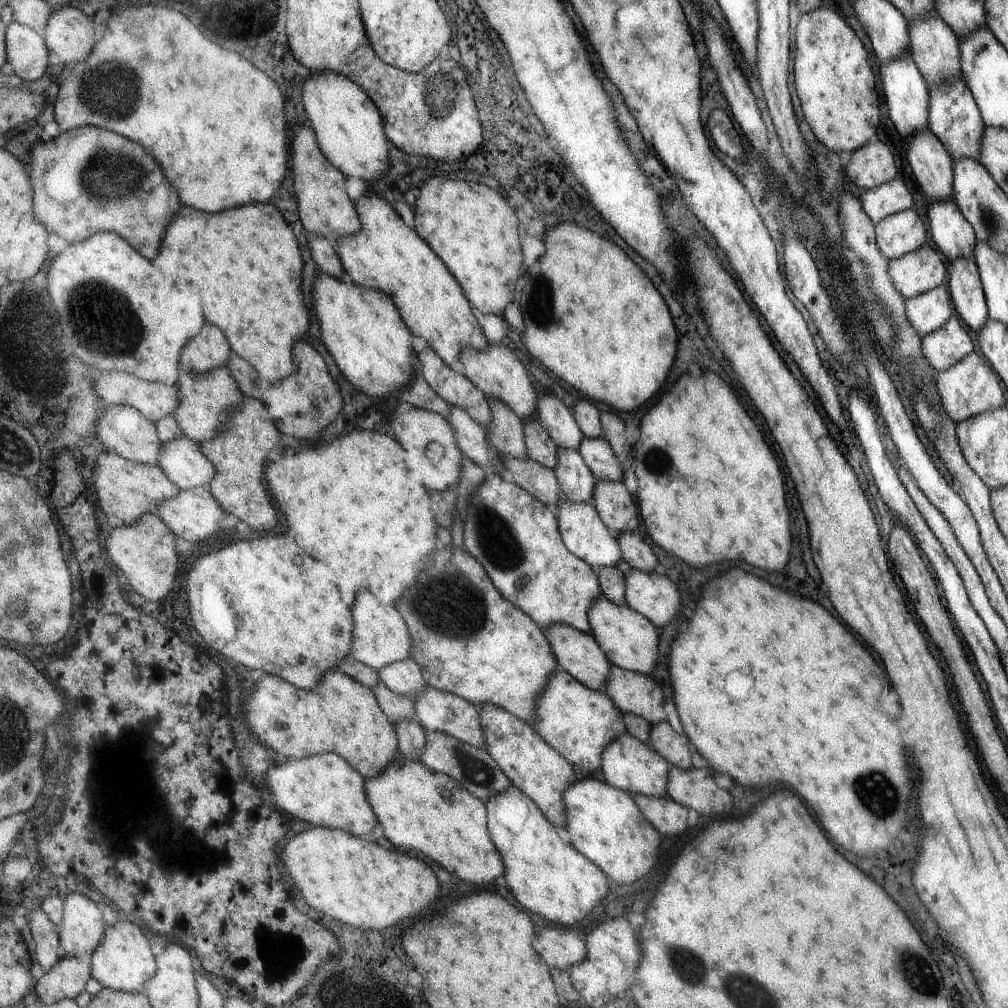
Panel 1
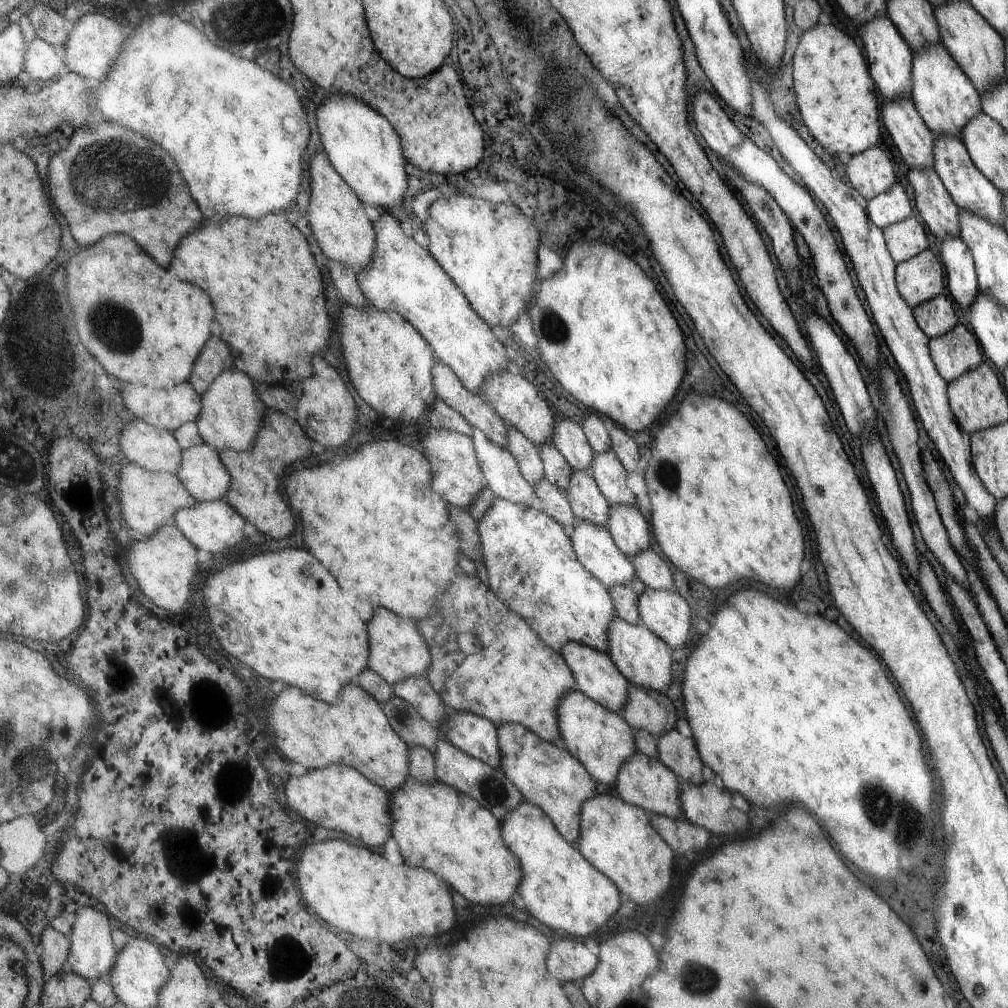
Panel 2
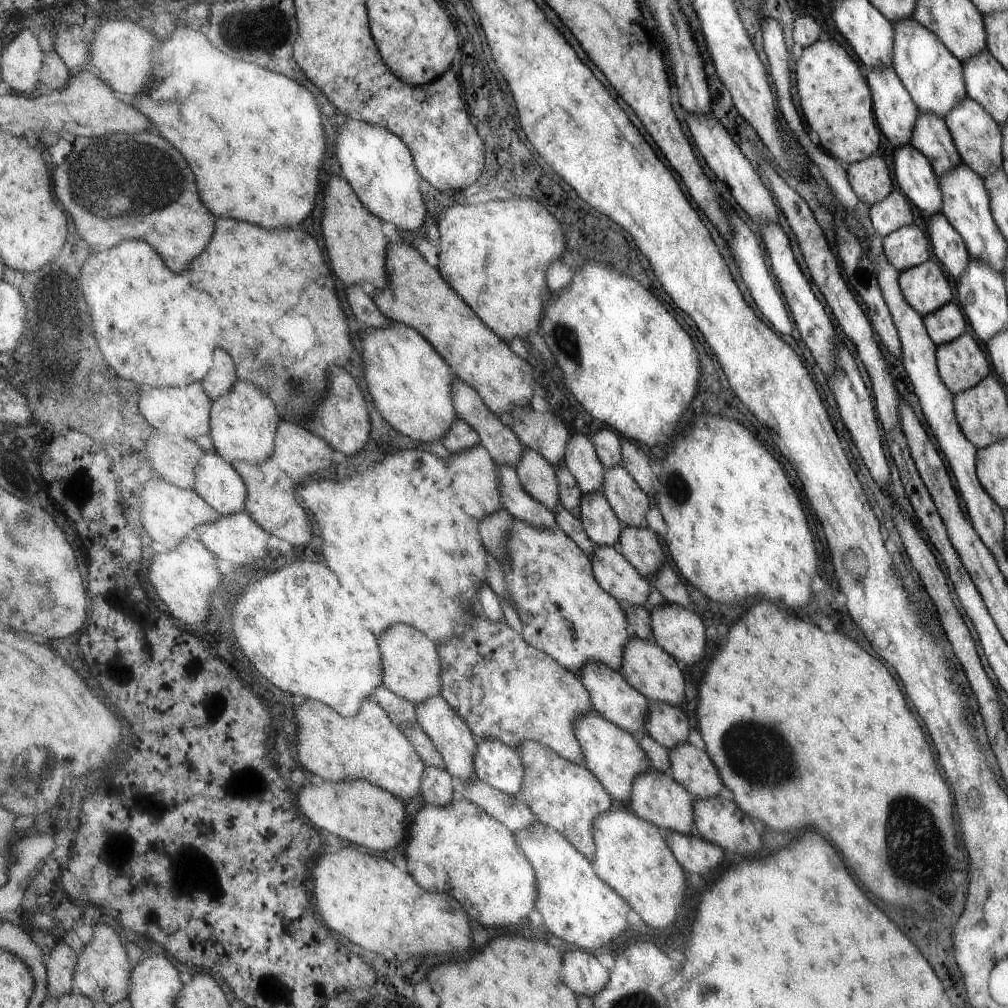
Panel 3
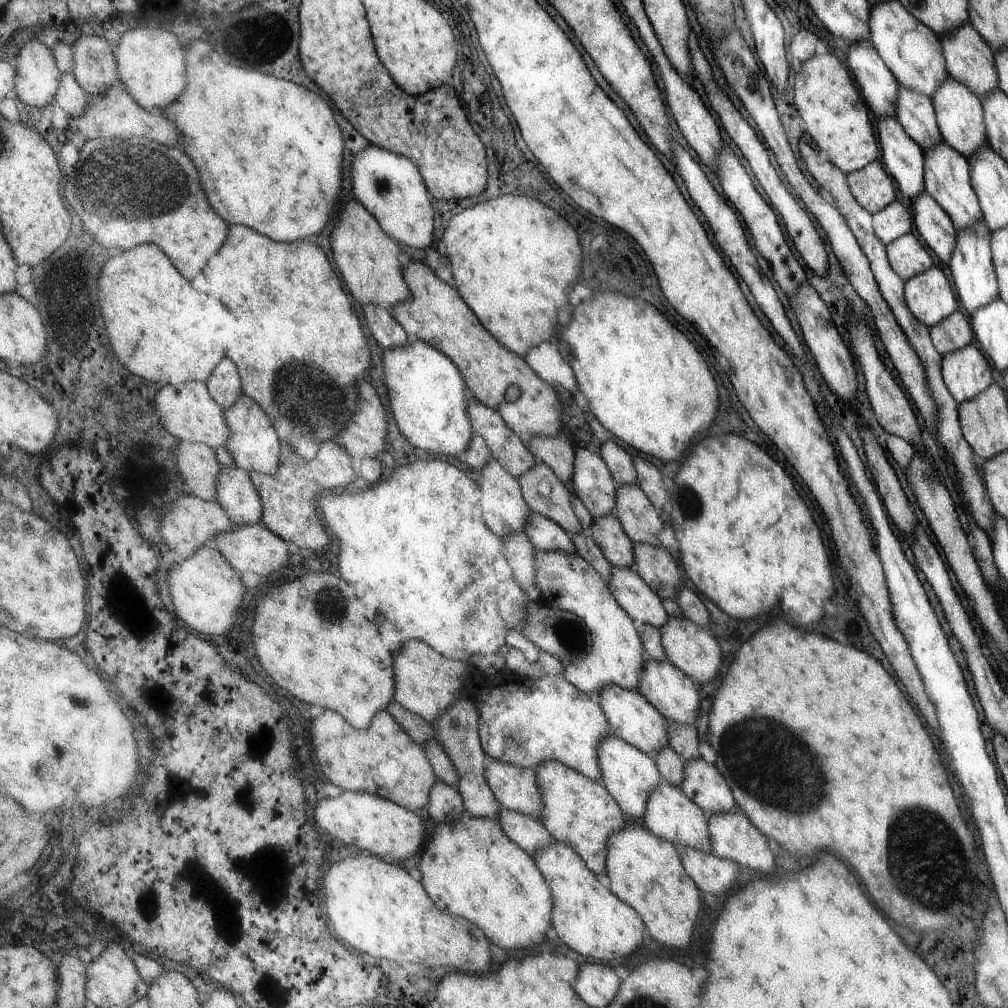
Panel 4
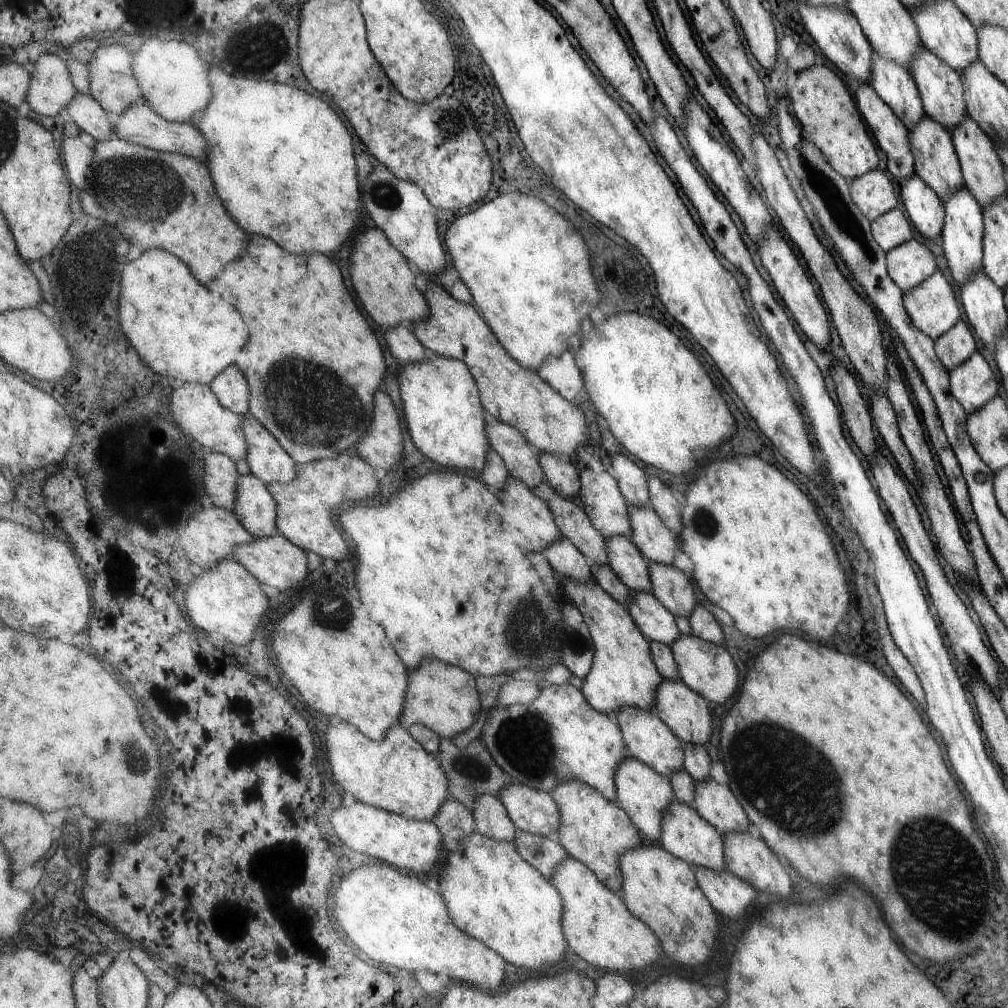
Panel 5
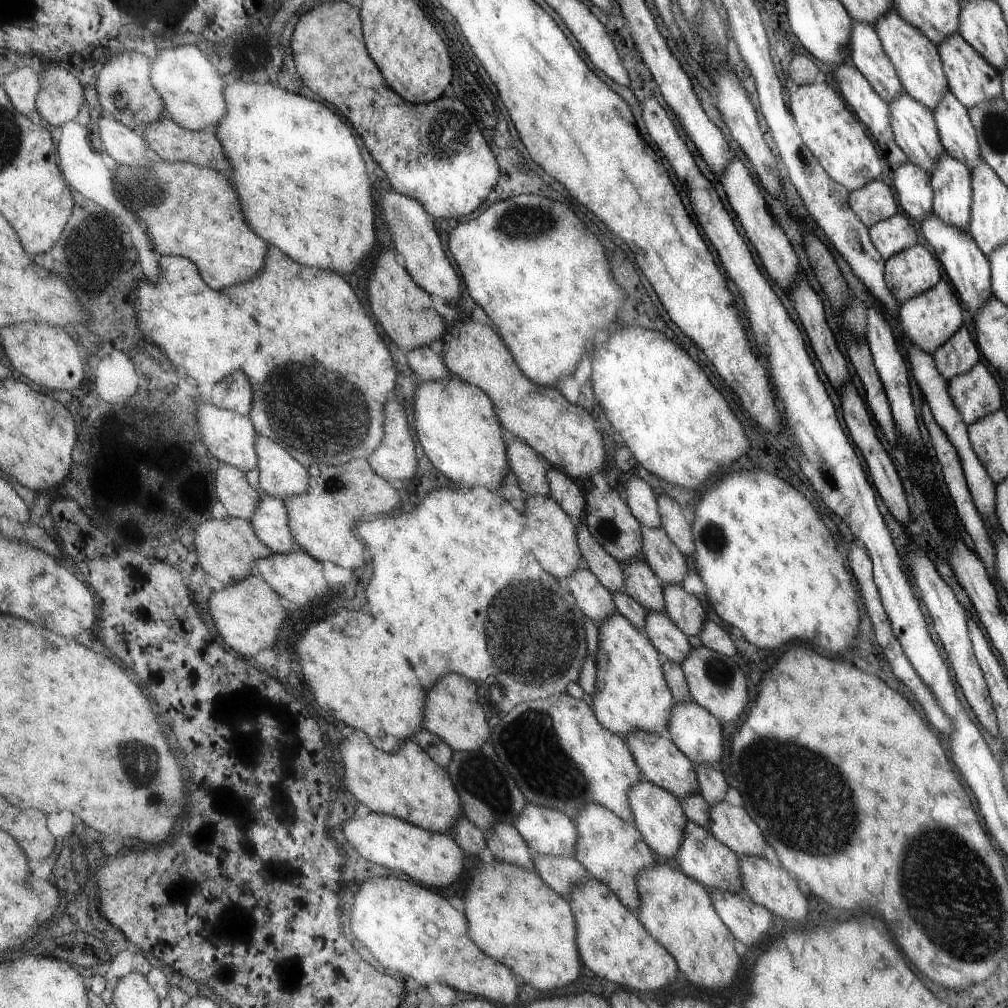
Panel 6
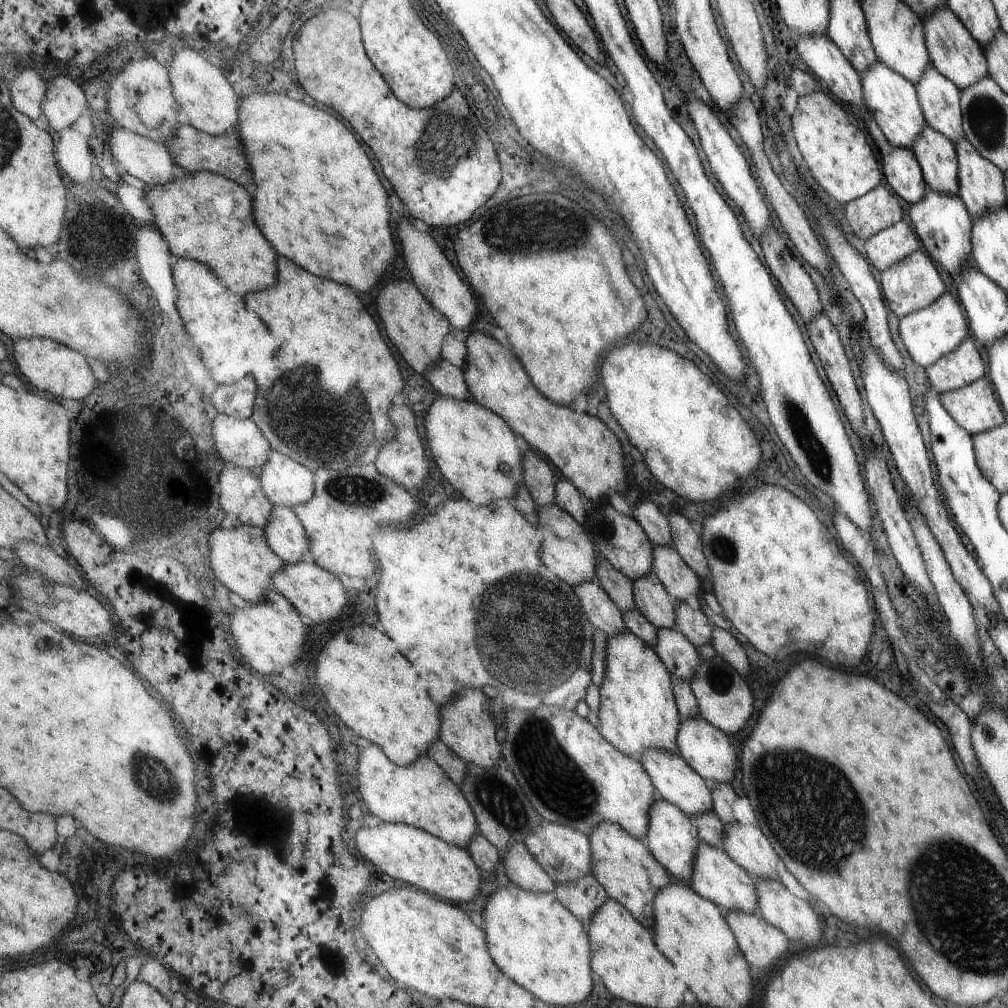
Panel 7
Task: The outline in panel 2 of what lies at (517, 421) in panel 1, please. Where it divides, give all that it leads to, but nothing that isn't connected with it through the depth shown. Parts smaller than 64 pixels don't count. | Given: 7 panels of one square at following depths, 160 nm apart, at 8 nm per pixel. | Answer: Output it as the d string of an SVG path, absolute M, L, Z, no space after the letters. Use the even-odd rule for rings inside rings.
M507 426L507 428L508 442L506 449L515 459L521 476L531 486L542 482L544 476L542 457L539 456L537 446L527 440L527 437L523 436L523 433L516 428L511 426Z

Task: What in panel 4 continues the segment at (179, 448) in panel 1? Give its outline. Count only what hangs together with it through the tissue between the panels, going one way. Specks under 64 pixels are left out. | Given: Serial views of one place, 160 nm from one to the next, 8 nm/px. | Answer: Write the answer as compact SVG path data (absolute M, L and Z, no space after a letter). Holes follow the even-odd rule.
M237 466L222 468L222 475L218 478L217 501L237 526L262 520L262 496L251 474Z

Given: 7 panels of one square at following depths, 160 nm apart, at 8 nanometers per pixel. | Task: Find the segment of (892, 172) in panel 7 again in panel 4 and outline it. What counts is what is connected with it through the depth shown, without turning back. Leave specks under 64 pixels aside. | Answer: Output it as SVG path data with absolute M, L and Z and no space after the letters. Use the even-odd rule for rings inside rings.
M926 191L911 200L915 230L922 236L942 266L947 266L957 243L957 230L950 216Z

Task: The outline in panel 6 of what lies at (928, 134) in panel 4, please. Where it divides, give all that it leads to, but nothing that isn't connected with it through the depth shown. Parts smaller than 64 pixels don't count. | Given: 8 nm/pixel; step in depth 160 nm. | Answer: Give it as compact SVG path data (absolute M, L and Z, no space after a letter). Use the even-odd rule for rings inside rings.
M852 20L850 32L850 62L871 84L884 101L889 103L904 92L897 69L882 49L873 26Z

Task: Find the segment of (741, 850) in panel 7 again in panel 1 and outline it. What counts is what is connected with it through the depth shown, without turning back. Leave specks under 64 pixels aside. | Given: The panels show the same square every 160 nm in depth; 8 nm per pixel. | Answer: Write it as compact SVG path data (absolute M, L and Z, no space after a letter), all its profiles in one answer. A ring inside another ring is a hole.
M666 720L650 725L648 743L659 756L669 762L669 765L683 771L692 766L689 740L682 734L677 734Z

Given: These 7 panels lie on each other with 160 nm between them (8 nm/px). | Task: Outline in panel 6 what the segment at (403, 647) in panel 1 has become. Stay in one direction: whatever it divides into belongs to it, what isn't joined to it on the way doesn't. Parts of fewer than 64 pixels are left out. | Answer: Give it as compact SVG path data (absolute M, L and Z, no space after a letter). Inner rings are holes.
M459 674L443 676L431 692L427 692L421 728L439 736L453 751L475 751L487 742L487 724L477 704L477 688L471 680Z

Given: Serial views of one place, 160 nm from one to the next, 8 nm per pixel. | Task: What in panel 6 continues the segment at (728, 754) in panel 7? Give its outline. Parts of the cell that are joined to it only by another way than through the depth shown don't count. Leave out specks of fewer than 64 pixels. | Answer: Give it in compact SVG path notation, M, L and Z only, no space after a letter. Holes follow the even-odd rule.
M692 700L675 704L670 712L669 724L665 728L674 745L692 762L693 765L716 767L721 758L721 728L717 719L707 709L701 708Z

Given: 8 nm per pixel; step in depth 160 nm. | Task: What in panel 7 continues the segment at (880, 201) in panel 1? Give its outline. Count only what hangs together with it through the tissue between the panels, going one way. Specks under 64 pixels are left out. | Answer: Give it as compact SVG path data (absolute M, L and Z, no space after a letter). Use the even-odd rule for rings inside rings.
M903 220L884 228L869 239L863 241L865 256L879 272L890 264L905 259L915 250L919 250L919 240L915 238L909 224Z

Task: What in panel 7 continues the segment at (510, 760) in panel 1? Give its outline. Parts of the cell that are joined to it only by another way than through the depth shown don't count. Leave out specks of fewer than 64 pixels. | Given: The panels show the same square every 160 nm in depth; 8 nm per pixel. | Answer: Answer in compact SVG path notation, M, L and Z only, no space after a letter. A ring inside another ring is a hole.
M599 822L587 836L592 850L590 873L606 889L606 896L622 904L636 921L653 928L655 896L669 882L662 863L650 852L644 839L632 837L618 824Z

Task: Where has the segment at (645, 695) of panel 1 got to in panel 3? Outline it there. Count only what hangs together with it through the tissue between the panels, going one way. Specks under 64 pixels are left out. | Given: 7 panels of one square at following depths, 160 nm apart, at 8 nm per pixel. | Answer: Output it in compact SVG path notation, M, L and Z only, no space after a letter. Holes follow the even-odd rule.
M650 702L649 715L645 722L645 734L661 746L669 750L677 743L687 742L689 731L687 718L679 706L671 706L664 702Z

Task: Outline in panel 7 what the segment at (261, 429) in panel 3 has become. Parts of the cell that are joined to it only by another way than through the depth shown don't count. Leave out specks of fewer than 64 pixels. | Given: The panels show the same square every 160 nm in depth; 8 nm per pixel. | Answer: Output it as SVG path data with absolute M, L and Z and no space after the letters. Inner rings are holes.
M271 449L270 459L262 469L260 477L266 495L270 497L274 505L294 508L300 504L309 502L315 494L315 471L295 462L290 456L281 451Z

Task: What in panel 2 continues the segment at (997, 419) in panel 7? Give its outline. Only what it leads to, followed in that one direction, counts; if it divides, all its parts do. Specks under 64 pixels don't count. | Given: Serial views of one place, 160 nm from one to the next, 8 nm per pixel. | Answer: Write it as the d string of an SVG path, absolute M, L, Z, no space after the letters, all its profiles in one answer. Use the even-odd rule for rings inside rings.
M961 322L954 324L945 335L930 338L929 351L939 376L947 383L981 363L977 342Z

